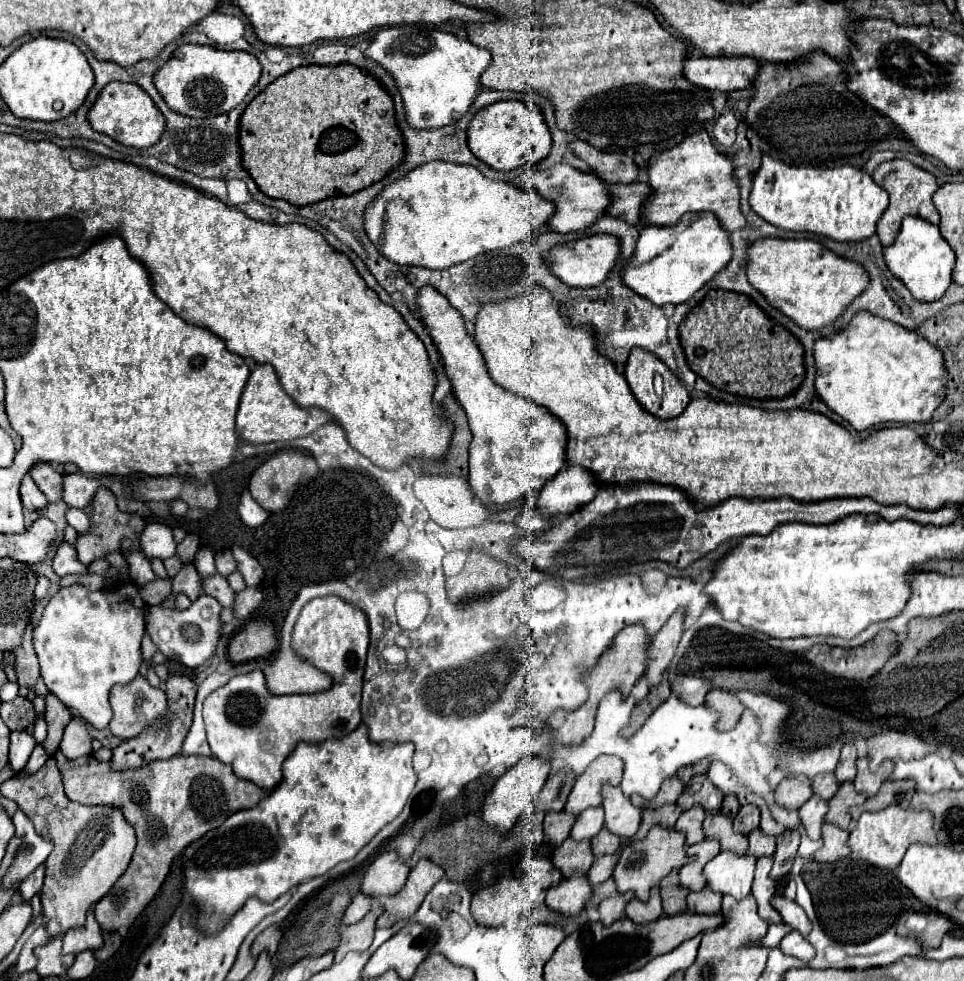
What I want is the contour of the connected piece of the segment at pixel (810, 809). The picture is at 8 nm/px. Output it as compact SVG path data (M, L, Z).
M813 795L813 797L799 809L803 827L805 827L807 835L809 835L811 839L815 839L815 841L821 839L821 825L825 823L823 819L825 819L827 811L829 811L829 805L827 805L827 801L823 801L819 795Z

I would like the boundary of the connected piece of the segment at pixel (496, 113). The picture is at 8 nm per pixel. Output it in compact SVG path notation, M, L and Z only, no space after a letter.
M497 101L485 109L481 109L473 121L467 127L467 143L473 155L481 161L485 161L489 167L499 171L513 171L525 163L539 163L547 157L551 149L551 133L541 117L541 113L535 107L527 107L523 101Z

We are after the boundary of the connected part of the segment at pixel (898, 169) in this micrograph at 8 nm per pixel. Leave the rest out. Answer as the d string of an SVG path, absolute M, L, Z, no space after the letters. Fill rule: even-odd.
M893 159L893 161L885 161L881 165L877 165L877 169L873 171L873 181L877 181L877 185L881 185L887 193L889 193L889 207L887 211L877 219L877 237L881 241L883 247L891 245L899 233L899 225L901 219L905 215L917 215L929 223L939 223L939 213L933 205L933 193L937 191L937 179L935 175L931 175L929 171L903 161L903 159Z

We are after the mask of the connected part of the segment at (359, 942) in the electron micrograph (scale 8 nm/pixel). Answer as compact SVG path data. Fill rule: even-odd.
M375 903L373 909L359 923L343 927L341 945L335 951L335 963L341 961L349 951L367 951L369 949L369 945L373 941L373 933L375 933L375 921L381 913L383 913L383 907L379 903Z

